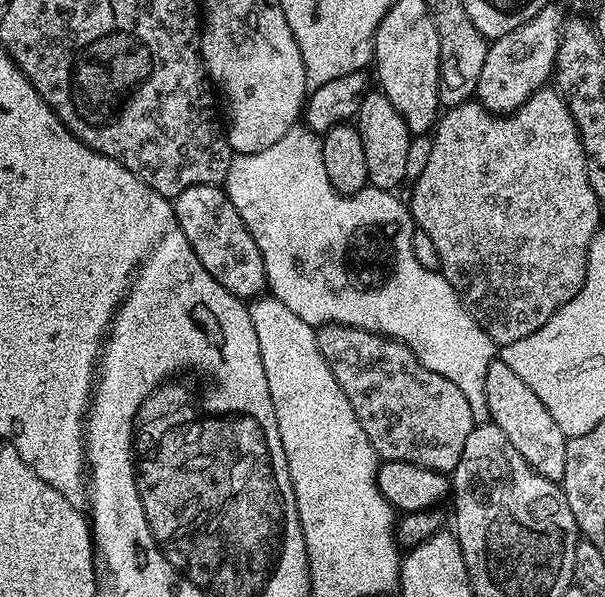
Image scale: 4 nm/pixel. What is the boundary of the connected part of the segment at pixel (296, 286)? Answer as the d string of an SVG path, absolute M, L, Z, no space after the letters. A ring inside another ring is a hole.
M293 127L278 139L278 143L270 143L262 151L253 153L237 153L230 163L228 177L222 182L223 188L228 194L230 203L242 215L242 223L246 223L246 231L258 245L258 251L262 255L262 263L266 267L266 279L271 296L278 298L298 319L305 323L310 323L313 327L321 325L349 325L365 329L371 333L382 333L386 337L392 337L395 341L401 341L410 351L414 351L416 358L420 360L430 370L435 371L443 378L450 379L454 387L470 399L482 399L486 395L486 373L489 371L490 363L495 360L496 344L492 337L481 327L479 323L466 311L460 296L450 286L450 283L435 269L422 267L418 259L414 259L414 247L412 246L412 236L416 234L416 226L412 219L411 208L400 201L376 201L382 197L381 190L366 187L357 193L339 193L334 191L329 177L326 176L326 167L322 164L322 140L317 134L307 127Z

